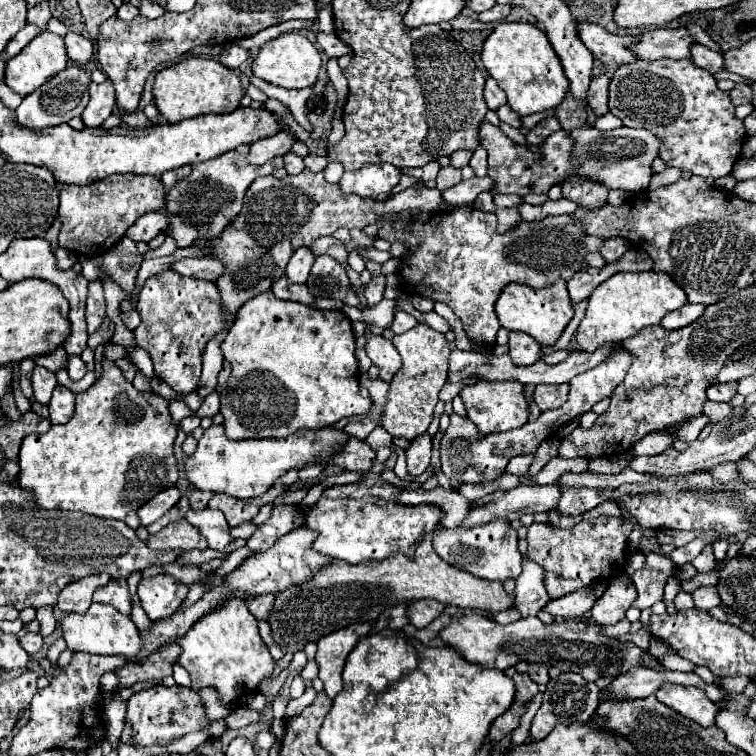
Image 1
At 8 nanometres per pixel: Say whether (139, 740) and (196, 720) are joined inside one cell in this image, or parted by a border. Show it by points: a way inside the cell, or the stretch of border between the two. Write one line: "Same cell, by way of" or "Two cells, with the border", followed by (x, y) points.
Same cell, by way of (179, 729)

